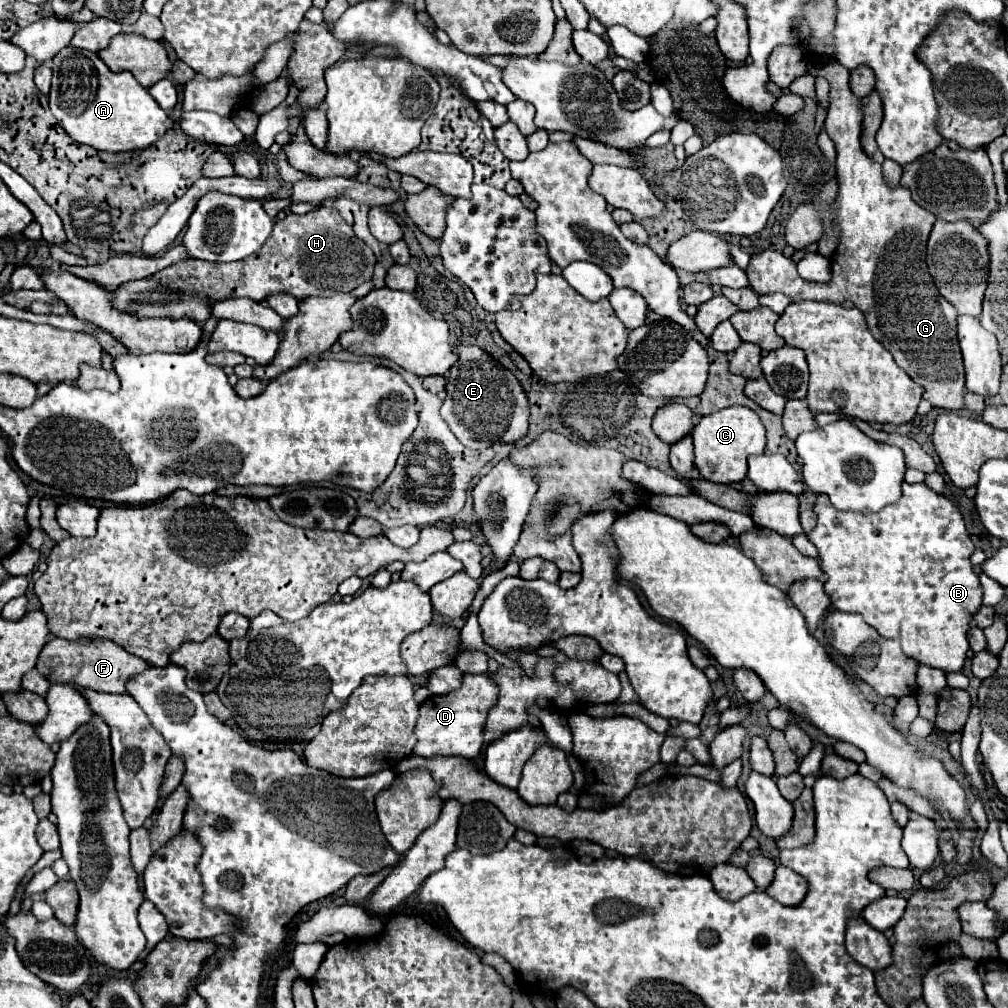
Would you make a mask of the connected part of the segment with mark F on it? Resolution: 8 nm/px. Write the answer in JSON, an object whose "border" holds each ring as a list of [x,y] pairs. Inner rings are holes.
{"border":[[[54,637],[40,651],[36,669],[50,683],[72,683],[72,685],[80,685],[80,687],[90,687],[94,691],[122,695],[122,693],[126,693],[128,677],[148,669],[148,663],[138,659],[136,655],[130,655],[120,645],[116,645],[116,643],[108,641],[108,639],[80,637],[76,641],[68,641],[68,639]]]}

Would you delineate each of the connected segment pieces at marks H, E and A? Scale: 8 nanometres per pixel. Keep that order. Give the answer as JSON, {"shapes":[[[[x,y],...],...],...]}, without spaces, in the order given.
{"shapes":[[[[320,205],[306,215],[288,213],[284,219],[276,221],[262,249],[244,261],[208,263],[184,259],[178,265],[166,267],[142,281],[122,285],[114,291],[114,305],[116,309],[134,313],[136,317],[188,317],[204,323],[210,317],[206,297],[250,297],[254,301],[262,301],[274,293],[288,293],[296,299],[348,293],[372,279],[374,265],[376,255],[366,243],[358,241],[350,225],[342,221],[342,215],[332,205]]],[[[474,345],[456,347],[458,361],[448,371],[442,417],[458,441],[470,449],[486,449],[494,443],[514,443],[528,433],[530,405],[518,379]]],[[[66,47],[52,59],[52,71],[50,109],[76,143],[110,153],[134,151],[146,149],[172,127],[172,119],[148,89],[144,89],[130,71],[112,73],[98,53]]]]}

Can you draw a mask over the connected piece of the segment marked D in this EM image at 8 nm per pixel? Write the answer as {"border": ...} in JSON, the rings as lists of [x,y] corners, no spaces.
{"border":[[[466,673],[464,685],[446,695],[432,695],[420,705],[420,717],[416,725],[418,743],[414,753],[420,757],[434,755],[460,755],[466,759],[476,759],[484,749],[484,727],[488,711],[498,701],[498,687],[488,673]]]}

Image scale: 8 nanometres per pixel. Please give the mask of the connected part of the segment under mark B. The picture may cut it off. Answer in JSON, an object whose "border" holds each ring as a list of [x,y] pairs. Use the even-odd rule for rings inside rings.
{"border":[[[904,483],[902,485],[902,497],[892,503],[892,505],[886,505],[884,509],[880,509],[878,513],[872,513],[872,511],[838,511],[834,509],[834,505],[830,503],[830,499],[826,495],[818,495],[816,503],[814,503],[814,513],[818,517],[818,523],[816,527],[808,533],[808,539],[816,545],[818,549],[818,557],[820,557],[820,565],[822,565],[822,571],[826,573],[826,581],[824,581],[824,589],[826,593],[830,595],[832,599],[832,607],[838,609],[838,611],[844,611],[844,613],[858,613],[862,615],[862,619],[874,627],[880,637],[884,639],[900,639],[900,645],[902,645],[902,651],[916,659],[918,663],[922,665],[930,665],[930,667],[936,667],[936,669],[942,669],[944,673],[950,673],[950,671],[962,671],[962,665],[966,661],[966,653],[968,653],[968,639],[966,639],[966,631],[970,629],[970,621],[972,617],[978,613],[978,609],[982,607],[982,587],[980,587],[980,581],[978,581],[978,573],[976,569],[972,567],[970,563],[970,557],[972,553],[976,551],[968,531],[966,531],[966,525],[964,525],[964,519],[958,511],[958,507],[946,499],[944,495],[938,495],[934,493],[928,485],[924,483],[916,483],[916,485],[908,485]]]}

